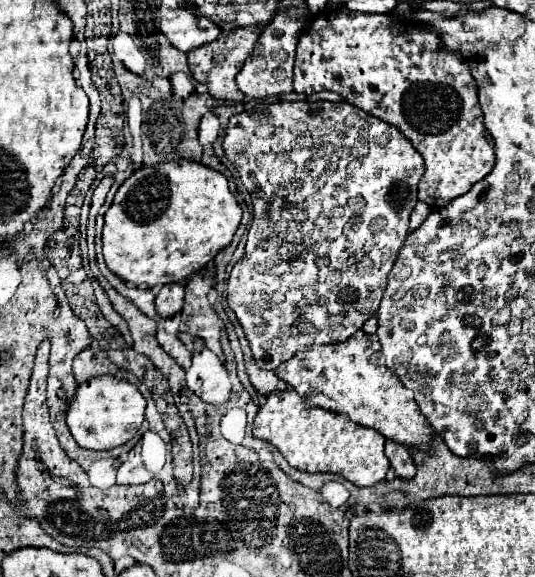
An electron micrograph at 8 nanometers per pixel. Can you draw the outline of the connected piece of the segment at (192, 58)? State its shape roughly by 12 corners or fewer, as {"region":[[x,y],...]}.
{"region":[[262,27],[222,31],[188,51],[190,73],[216,99],[244,101],[236,73]]}

